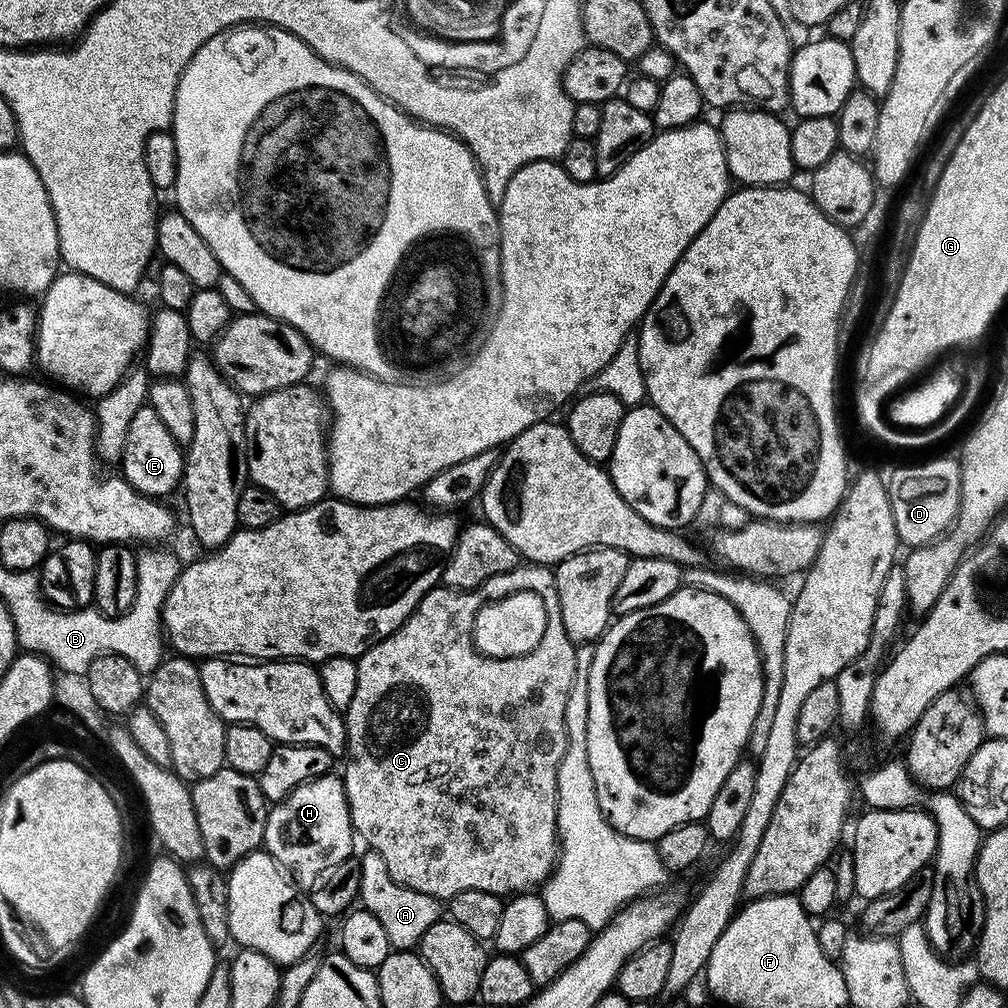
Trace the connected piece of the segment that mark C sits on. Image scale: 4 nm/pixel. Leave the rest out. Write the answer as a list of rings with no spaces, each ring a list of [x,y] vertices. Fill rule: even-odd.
[[[529,563],[527,566],[521,566],[508,572],[502,578],[503,583],[514,584],[510,586],[519,586],[521,589],[536,589],[540,596],[545,600],[545,606],[548,608],[548,621],[546,622],[545,634],[538,646],[533,649],[527,656],[514,657],[512,659],[487,659],[477,653],[473,647],[472,629],[473,629],[473,615],[478,608],[478,601],[475,600],[475,595],[472,592],[458,592],[455,588],[446,588],[443,586],[435,586],[429,588],[424,593],[424,597],[420,599],[420,606],[414,613],[414,619],[410,626],[405,626],[399,632],[393,632],[384,640],[379,640],[374,647],[359,657],[358,667],[360,673],[358,674],[358,686],[352,691],[352,701],[350,706],[343,713],[344,724],[348,727],[348,756],[352,760],[348,760],[344,764],[344,772],[342,771],[342,779],[344,782],[344,793],[348,799],[348,809],[352,815],[352,826],[357,837],[360,836],[368,843],[367,847],[378,853],[386,862],[386,866],[390,870],[392,879],[400,885],[401,888],[413,888],[427,896],[434,896],[443,898],[443,896],[450,896],[456,898],[460,892],[466,891],[482,891],[499,898],[508,898],[513,894],[527,893],[529,890],[535,889],[535,884],[543,885],[549,879],[554,871],[554,865],[558,859],[558,835],[556,824],[556,775],[560,769],[560,763],[564,757],[564,751],[568,749],[570,743],[570,735],[568,729],[564,726],[564,715],[566,714],[566,698],[570,693],[571,683],[574,682],[575,664],[578,659],[577,645],[573,644],[570,637],[566,634],[566,626],[562,626],[562,606],[558,602],[558,594],[556,593],[556,578],[551,567]]]

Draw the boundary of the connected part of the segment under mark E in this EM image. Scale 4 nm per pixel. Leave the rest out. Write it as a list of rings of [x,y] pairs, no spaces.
[[[145,406],[134,414],[130,421],[130,430],[126,433],[126,446],[124,455],[120,457],[118,464],[122,469],[122,475],[129,486],[143,496],[164,498],[167,492],[172,492],[181,487],[184,478],[184,458],[182,445],[166,430],[162,418],[150,406]]]

